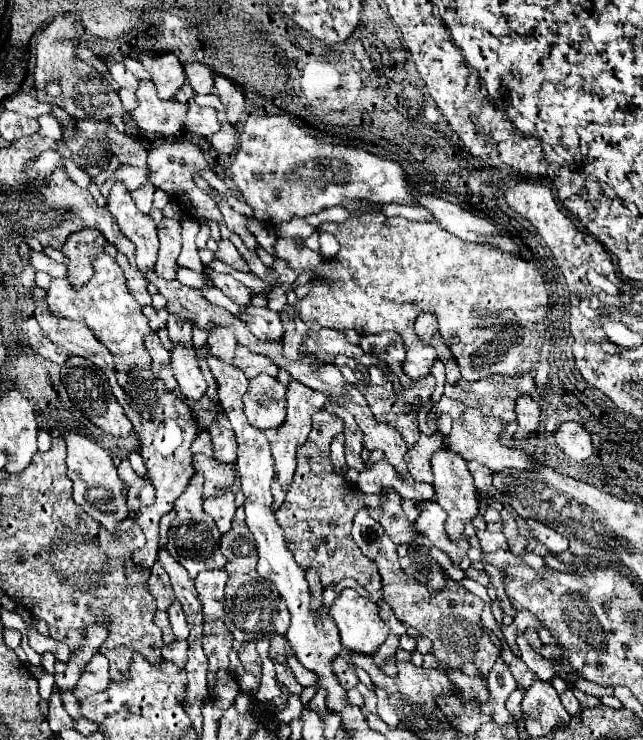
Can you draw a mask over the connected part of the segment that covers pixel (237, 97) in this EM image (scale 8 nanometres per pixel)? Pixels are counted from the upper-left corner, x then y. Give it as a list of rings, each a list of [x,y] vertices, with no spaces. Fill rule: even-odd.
[[[216,76],[214,78],[214,90],[216,96],[222,100],[222,104],[226,106],[226,120],[230,124],[236,124],[240,114],[244,112],[244,94],[224,76]]]

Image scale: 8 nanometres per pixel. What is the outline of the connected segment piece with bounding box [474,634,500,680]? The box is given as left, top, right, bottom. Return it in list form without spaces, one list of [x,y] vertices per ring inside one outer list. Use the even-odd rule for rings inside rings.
[[[482,634],[478,638],[478,646],[476,646],[476,654],[474,654],[474,666],[478,668],[478,676],[484,680],[488,676],[488,672],[492,670],[494,662],[498,660],[500,656],[500,650],[488,640],[486,634]]]

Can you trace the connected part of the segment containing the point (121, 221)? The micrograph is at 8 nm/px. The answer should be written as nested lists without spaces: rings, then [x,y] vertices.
[[[116,182],[112,188],[112,194],[108,198],[108,210],[114,214],[124,236],[130,238],[136,246],[136,258],[134,258],[136,268],[142,274],[154,270],[158,256],[156,222],[150,216],[138,212],[132,196],[120,182]]]

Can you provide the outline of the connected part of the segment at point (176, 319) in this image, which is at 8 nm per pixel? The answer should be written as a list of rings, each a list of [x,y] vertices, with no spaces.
[[[168,316],[168,324],[166,324],[172,348],[182,346],[182,348],[190,348],[192,346],[192,324],[188,324],[188,320],[180,320],[180,316]]]

